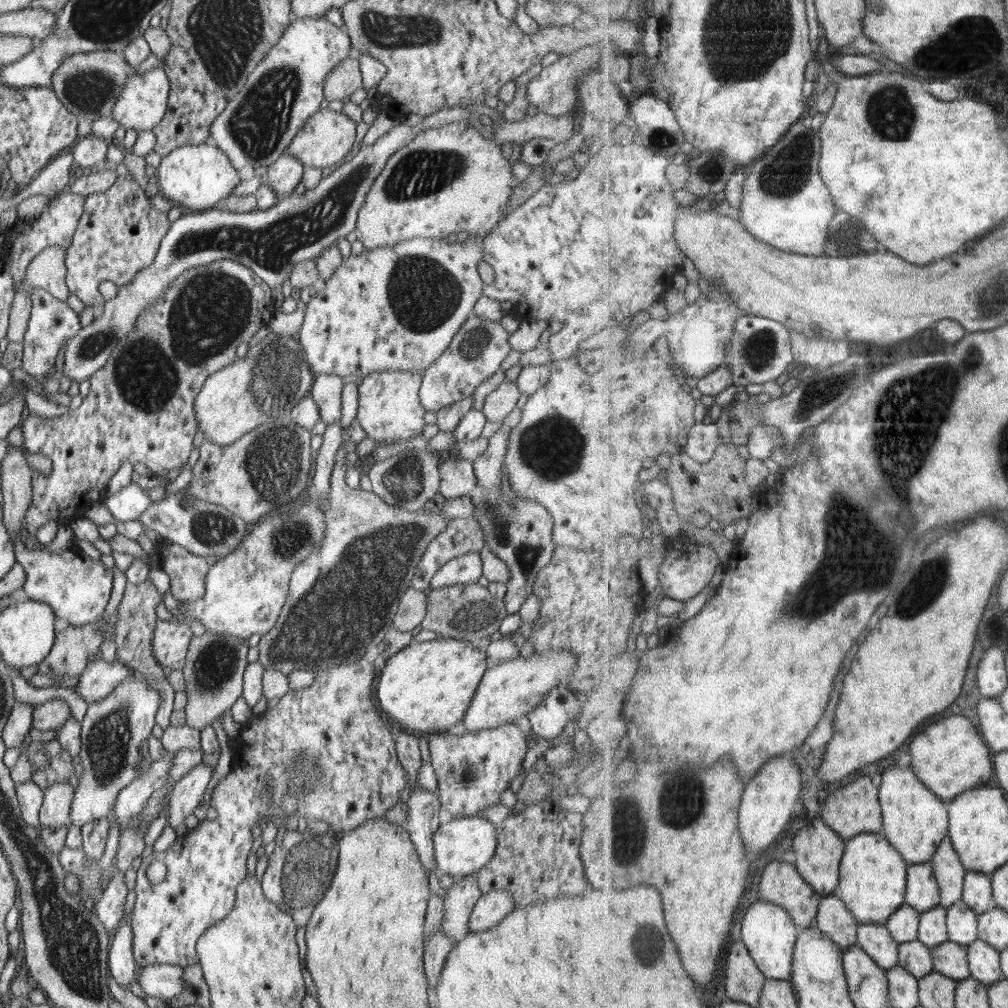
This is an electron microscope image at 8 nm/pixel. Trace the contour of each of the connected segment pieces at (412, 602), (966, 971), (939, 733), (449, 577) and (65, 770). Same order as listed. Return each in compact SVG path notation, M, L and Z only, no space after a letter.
M410 586L400 597L392 628L400 632L412 631L428 613L428 600L423 591Z
M952 939L933 947L933 953L937 970L946 976L959 980L973 976L968 945Z
M952 716L940 724L920 728L916 740L910 743L912 768L936 794L947 802L966 791L972 791L994 778L994 760L984 732L968 716Z
M469 552L441 566L432 577L431 588L438 589L462 583L476 583L483 574L479 553Z
M60 750L56 756L48 756L48 764L46 768L32 770L32 782L40 787L44 792L50 785L54 783L62 783L62 781L70 781L70 777L74 776L74 760L68 754L68 750Z

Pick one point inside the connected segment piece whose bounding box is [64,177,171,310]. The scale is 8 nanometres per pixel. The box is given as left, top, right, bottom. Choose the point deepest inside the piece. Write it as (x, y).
(119, 234)

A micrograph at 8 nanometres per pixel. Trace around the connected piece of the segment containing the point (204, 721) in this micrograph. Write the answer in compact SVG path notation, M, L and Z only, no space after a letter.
M207 632L193 637L182 672L185 678L185 690L188 696L186 705L186 725L198 732L212 725L224 716L243 694L243 674L248 666L246 639L231 634L219 635Z

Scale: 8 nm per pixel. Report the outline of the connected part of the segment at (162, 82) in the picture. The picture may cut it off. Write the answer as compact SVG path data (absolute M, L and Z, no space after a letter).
M162 65L145 71L143 74L137 73L129 76L122 87L119 100L116 100L110 116L118 122L120 127L124 126L126 130L132 128L132 130L137 132L144 130L152 131L166 114L169 92L170 81Z

